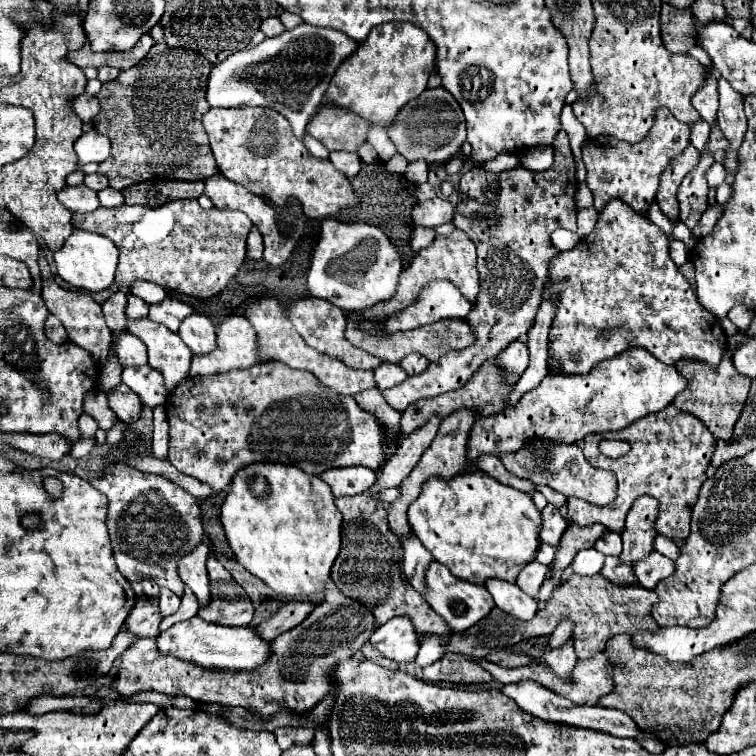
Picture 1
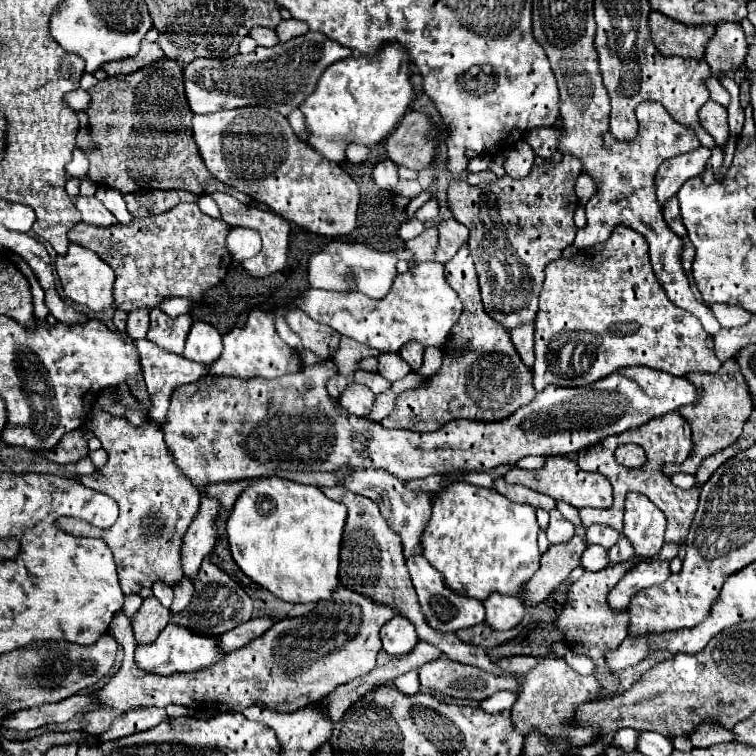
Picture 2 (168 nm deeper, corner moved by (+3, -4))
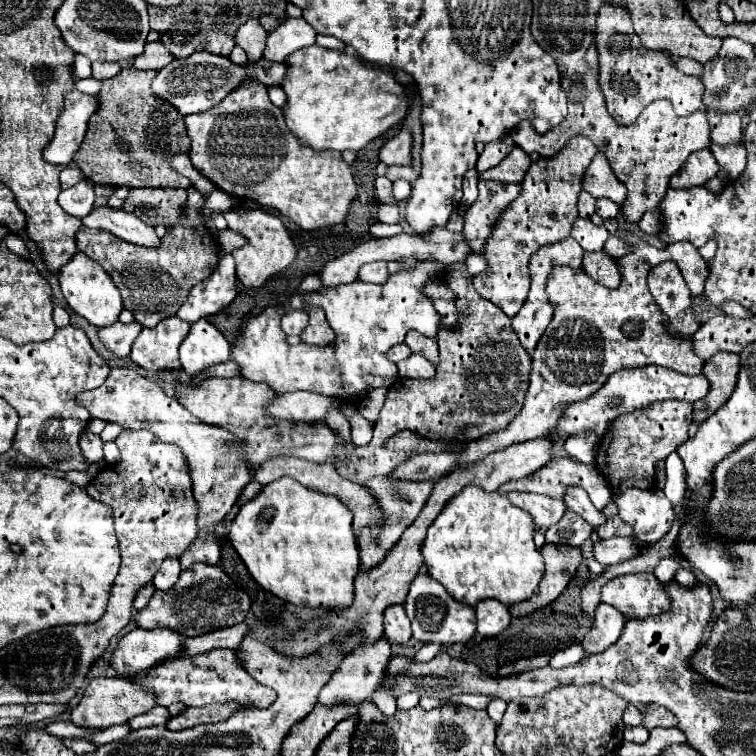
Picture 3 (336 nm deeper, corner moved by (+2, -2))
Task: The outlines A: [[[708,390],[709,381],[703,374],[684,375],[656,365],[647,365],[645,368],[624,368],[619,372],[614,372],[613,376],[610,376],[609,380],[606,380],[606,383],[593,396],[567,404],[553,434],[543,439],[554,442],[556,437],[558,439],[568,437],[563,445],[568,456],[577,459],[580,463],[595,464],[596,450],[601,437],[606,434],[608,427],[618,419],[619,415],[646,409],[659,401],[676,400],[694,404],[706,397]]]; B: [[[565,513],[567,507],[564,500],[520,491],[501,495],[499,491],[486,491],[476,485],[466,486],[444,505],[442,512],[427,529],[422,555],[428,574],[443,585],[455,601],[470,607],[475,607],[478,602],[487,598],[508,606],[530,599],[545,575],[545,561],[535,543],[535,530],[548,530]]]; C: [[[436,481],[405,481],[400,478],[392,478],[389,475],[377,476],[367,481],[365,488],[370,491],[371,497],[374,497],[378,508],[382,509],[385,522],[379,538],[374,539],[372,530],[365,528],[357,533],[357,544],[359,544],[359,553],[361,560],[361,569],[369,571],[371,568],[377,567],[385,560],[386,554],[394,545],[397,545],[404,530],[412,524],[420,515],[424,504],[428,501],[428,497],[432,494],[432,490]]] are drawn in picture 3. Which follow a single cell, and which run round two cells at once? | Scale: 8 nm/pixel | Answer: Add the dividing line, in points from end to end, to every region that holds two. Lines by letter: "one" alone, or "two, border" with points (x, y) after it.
A: two, border (568, 437), (583, 431), (592, 431), (600, 438)
B: two, border (507, 495), (507, 498), (514, 505), (523, 509), (532, 518), (535, 529)
C: one

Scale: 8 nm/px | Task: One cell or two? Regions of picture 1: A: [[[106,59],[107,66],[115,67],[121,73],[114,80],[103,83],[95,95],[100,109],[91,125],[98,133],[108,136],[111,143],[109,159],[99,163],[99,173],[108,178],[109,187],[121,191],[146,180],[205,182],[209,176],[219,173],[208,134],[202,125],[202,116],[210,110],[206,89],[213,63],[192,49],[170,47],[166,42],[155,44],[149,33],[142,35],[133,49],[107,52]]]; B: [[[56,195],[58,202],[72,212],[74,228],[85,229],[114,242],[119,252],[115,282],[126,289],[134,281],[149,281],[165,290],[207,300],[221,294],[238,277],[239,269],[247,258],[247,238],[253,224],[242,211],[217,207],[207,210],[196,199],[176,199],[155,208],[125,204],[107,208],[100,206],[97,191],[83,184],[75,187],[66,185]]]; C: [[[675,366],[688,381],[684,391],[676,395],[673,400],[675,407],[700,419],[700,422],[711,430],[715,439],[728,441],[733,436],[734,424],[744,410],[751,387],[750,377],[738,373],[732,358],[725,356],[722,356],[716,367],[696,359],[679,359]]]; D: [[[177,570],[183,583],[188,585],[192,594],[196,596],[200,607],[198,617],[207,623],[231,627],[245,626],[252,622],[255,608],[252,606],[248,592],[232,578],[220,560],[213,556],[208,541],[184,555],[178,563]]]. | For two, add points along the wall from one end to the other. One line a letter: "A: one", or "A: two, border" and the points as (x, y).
A: two, border (155, 44), (135, 65), (121, 71)
B: two, border (99, 206), (89, 212), (72, 213)
C: one
D: two, border (211, 553), (207, 556), (205, 563), (211, 598), (205, 606), (200, 608)

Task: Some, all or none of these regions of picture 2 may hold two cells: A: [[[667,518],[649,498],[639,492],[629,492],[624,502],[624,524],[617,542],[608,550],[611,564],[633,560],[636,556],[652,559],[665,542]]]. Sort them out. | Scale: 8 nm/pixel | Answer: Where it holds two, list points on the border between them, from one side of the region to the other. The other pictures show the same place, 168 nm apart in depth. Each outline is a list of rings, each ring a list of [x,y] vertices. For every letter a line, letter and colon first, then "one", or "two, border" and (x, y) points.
A: two, border (621, 532), (632, 545), (636, 555)

